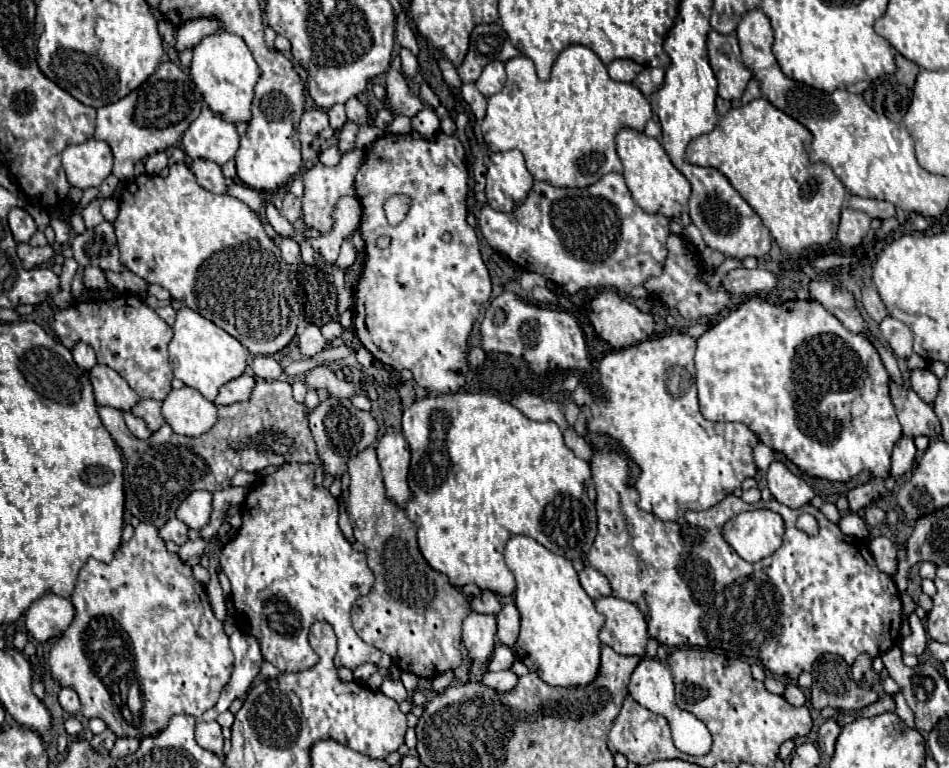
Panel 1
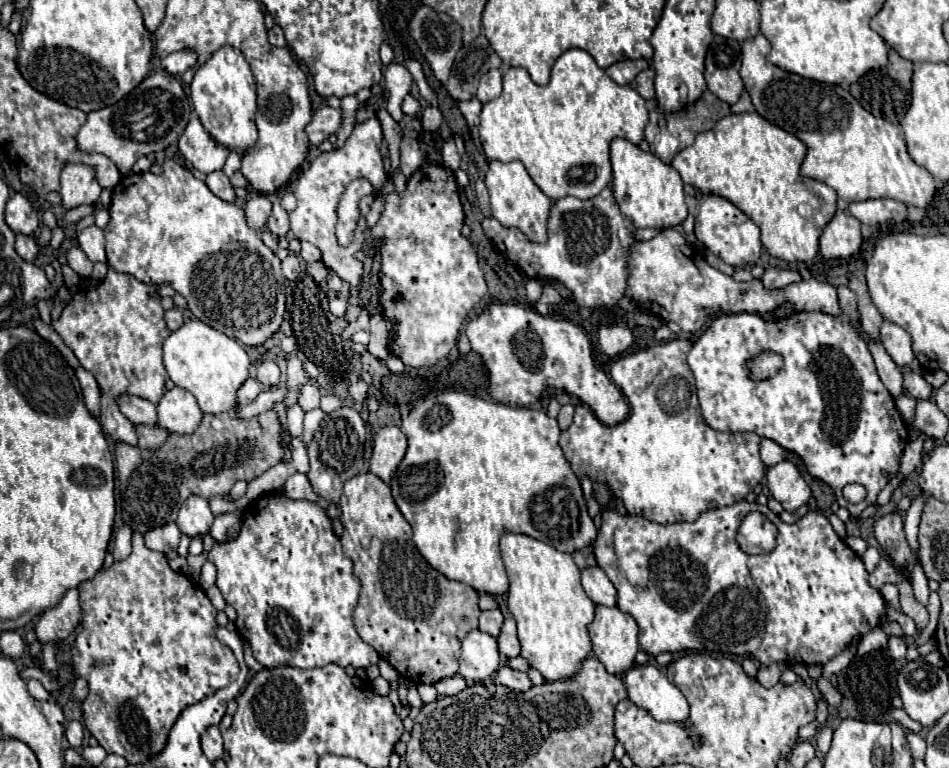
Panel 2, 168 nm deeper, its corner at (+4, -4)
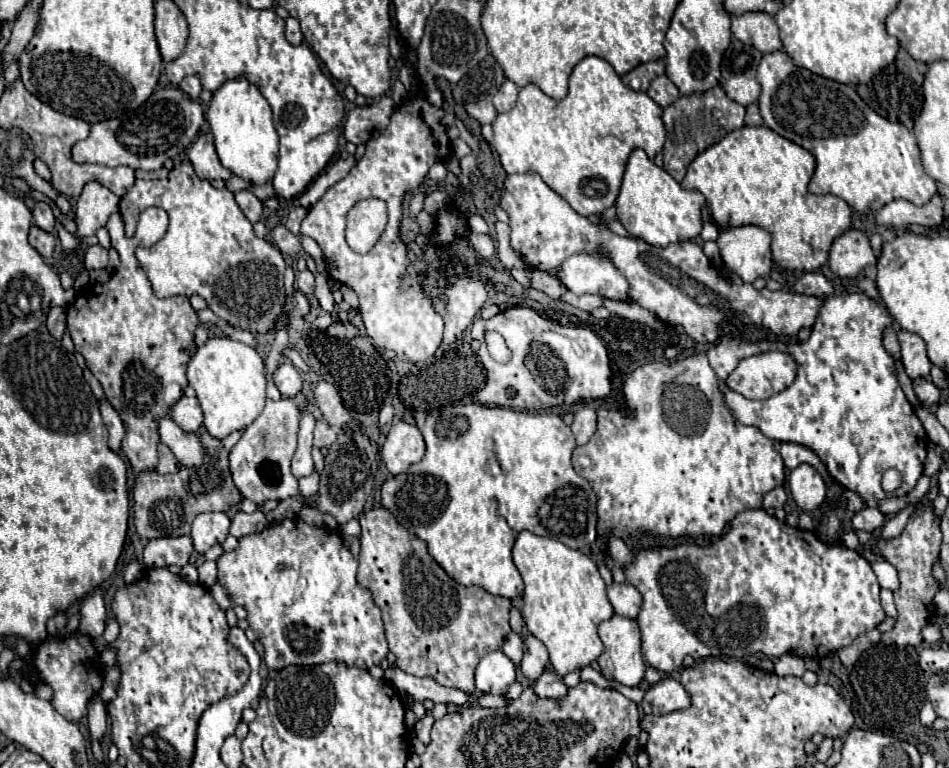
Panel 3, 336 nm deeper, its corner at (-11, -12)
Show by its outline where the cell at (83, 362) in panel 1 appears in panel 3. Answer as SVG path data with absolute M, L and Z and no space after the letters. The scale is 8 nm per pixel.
M107 400L101 402L101 416L103 416L103 422L105 422L107 432L109 432L109 448L113 452L119 452L121 450L121 440L125 436L125 426L123 426L119 414L113 410L113 406Z

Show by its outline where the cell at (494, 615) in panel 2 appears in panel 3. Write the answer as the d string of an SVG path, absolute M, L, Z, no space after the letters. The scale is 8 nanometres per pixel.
M511 632L511 634L505 638L505 644L503 644L501 652L519 668L519 662L521 662L521 658L523 658L523 640L521 640L521 636L515 634L515 632Z

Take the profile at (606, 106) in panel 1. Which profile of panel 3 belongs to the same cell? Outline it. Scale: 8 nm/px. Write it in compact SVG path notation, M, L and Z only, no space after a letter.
M587 56L573 68L569 94L565 100L561 100L561 110L557 110L557 100L543 94L535 84L523 86L519 90L515 108L499 114L493 122L492 149L507 174L539 174L543 182L563 196L577 214L589 218L615 204L627 158L635 148L643 148L651 160L661 152L665 142L665 126L661 116L663 108L645 92L627 88L607 60Z

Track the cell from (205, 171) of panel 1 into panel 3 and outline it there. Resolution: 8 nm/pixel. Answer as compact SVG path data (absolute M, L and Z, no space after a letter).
M243 190L243 192L237 192L235 194L235 200L241 208L241 212L245 214L245 218L255 224L261 220L261 214L263 214L263 202L259 202L259 198L255 198L255 194Z

